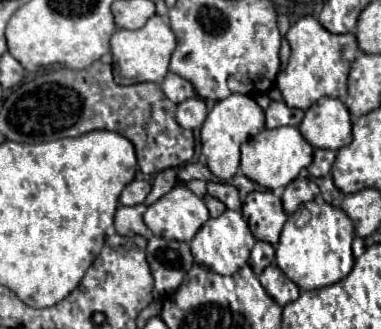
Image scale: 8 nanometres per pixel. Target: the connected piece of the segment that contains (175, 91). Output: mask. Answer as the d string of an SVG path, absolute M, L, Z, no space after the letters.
M167 73L167 77L163 79L161 87L163 87L163 93L165 93L173 103L181 103L181 101L185 101L185 99L189 99L189 97L195 95L193 85L191 85L189 81L185 81L183 77L175 75L175 73Z

